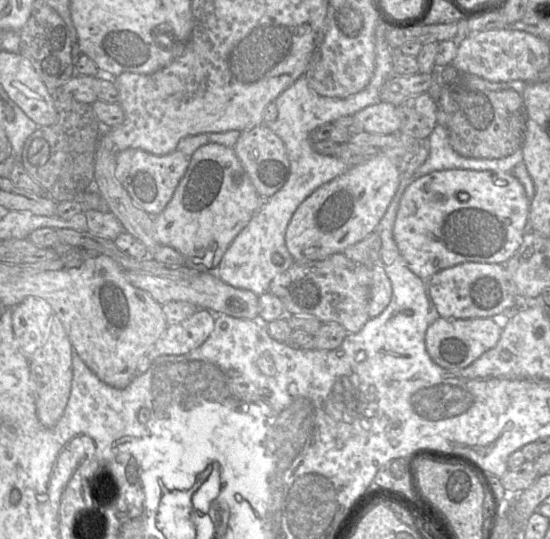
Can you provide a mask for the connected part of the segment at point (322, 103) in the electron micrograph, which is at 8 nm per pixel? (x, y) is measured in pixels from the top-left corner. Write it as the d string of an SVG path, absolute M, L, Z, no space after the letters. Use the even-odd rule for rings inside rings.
M378 21L375 35L375 70L369 83L361 91L345 98L320 96L311 89L304 75L274 101L278 109L278 116L275 121L263 124L283 141L289 159L289 176L285 184L269 197L264 209L253 215L225 251L216 268L216 275L223 282L235 288L250 290L260 296L269 291L269 285L276 275L286 272L295 262L285 243L286 230L293 214L317 188L349 169L349 166L337 157L317 153L312 147L310 133L321 125L332 124L342 116L352 116L367 106L381 102L382 86L395 76L393 71L394 50L387 43L387 29L386 25ZM274 253L279 253L284 258L281 265L273 263Z

